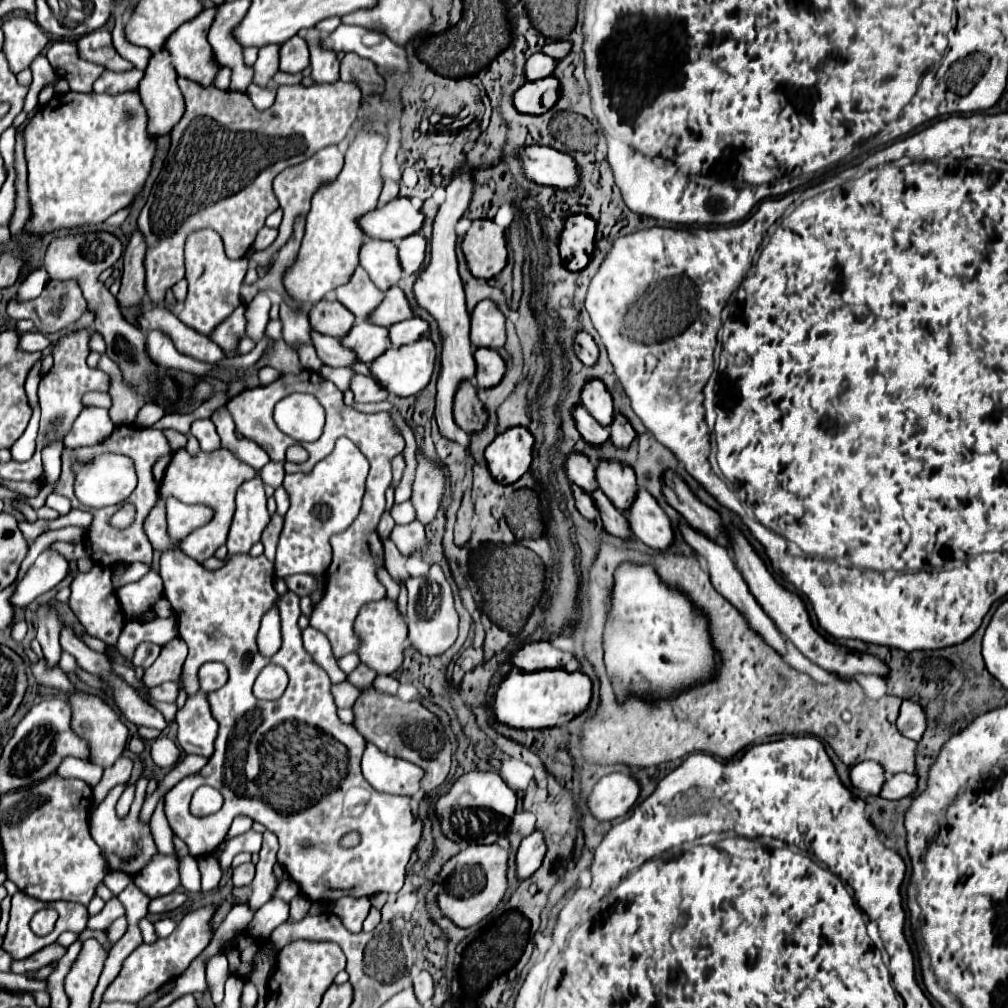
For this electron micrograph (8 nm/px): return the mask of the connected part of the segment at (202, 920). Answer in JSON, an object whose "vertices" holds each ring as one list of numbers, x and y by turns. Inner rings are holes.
{"vertices":[[206,906,198,908,194,912,188,912,178,928,164,940,158,940,154,944,140,944,122,964,120,974,114,978,114,982,106,988,102,1002,140,1002,148,994,156,992,160,986,176,980,194,958,202,954,202,950,210,942,210,932,208,932,208,922,212,914,216,912,216,906]]}

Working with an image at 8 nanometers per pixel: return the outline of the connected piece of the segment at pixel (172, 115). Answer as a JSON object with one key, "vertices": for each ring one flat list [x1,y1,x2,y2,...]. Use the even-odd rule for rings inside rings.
{"vertices":[[154,52,148,60,148,66,144,70,144,78,140,80,140,86,138,86,140,98,148,110,148,130,154,136,162,136,162,134,170,132,172,126,178,124,178,120,184,114,184,98,182,98,182,92,180,92,176,80,178,80,178,74,174,70,170,54,168,52]]}

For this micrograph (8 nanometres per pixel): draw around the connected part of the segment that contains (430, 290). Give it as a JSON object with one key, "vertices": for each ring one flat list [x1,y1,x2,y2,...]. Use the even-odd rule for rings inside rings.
{"vertices":[[464,162,460,164,450,184,446,186,446,202,440,206,436,220,434,220,434,234,432,234,432,246,430,246,430,264,422,270,414,284,416,302,426,308,440,326,440,334,444,340,442,348,442,362,440,362,440,376,438,376,438,396,436,396,436,422,440,428,440,434,448,440,456,440,456,422,454,422,454,396,458,386,464,380,472,380,476,376,476,362,474,362,474,348,470,342,470,314,466,308,466,296,462,288,462,280,458,274,458,256,456,256,456,224,464,216,464,212,470,206,470,200,476,190,476,170]]}

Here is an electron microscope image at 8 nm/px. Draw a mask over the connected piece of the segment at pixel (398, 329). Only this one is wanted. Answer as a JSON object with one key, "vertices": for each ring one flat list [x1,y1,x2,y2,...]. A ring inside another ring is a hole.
{"vertices":[[410,318,404,322,398,322,390,328,390,342,392,346,406,346,416,340,430,336,430,324,422,318]]}

